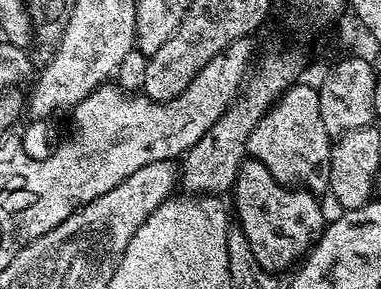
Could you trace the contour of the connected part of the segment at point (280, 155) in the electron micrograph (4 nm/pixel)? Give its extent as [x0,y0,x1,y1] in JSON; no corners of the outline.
[248,84,332,195]

